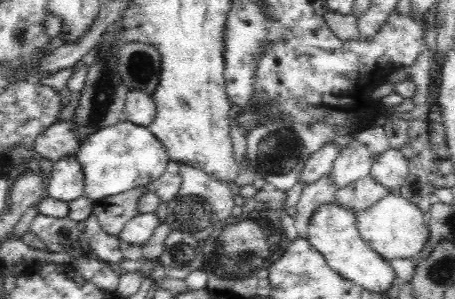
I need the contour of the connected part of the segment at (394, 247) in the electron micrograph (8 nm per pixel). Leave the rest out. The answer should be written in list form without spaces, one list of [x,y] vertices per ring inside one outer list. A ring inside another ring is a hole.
[[[392,192],[368,209],[356,213],[357,228],[365,243],[374,249],[385,261],[393,259],[416,260],[430,241],[427,215],[421,213],[415,203],[404,199],[398,192]]]

